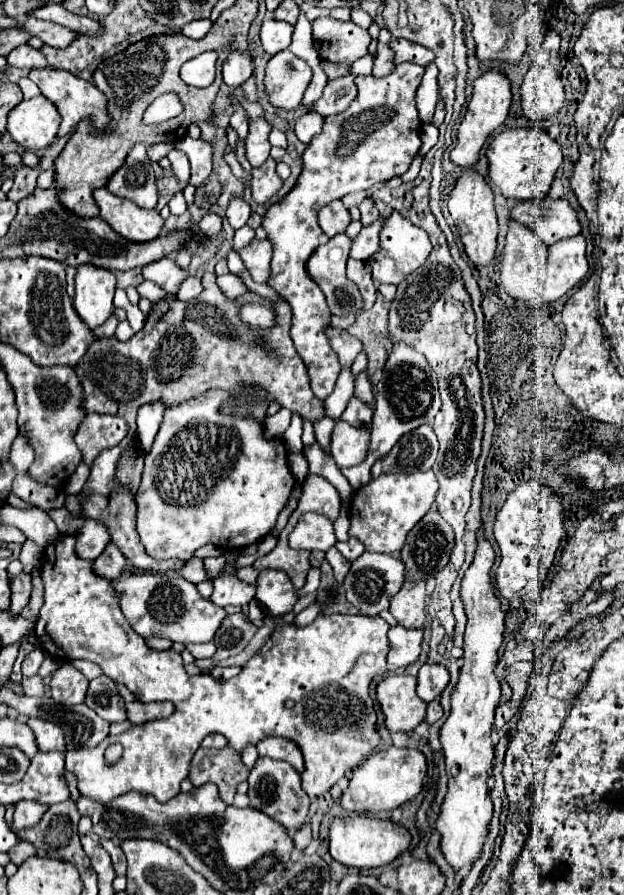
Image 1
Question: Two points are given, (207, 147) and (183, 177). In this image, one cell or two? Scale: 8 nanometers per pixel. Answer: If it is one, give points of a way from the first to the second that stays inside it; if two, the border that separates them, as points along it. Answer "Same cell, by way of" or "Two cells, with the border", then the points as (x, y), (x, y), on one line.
Two cells, with the border (174, 149), (180, 150), (181, 152), (184, 152), (187, 155), (191, 169), (190, 182)

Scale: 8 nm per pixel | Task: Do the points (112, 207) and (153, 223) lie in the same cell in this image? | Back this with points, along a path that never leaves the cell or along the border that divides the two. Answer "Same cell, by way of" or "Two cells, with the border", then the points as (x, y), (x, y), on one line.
Same cell, by way of (126, 219)

